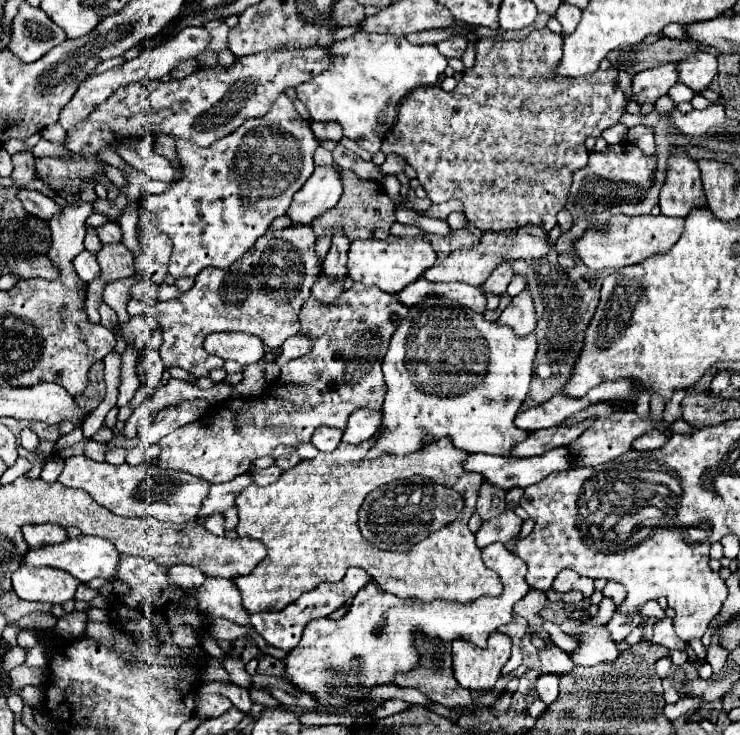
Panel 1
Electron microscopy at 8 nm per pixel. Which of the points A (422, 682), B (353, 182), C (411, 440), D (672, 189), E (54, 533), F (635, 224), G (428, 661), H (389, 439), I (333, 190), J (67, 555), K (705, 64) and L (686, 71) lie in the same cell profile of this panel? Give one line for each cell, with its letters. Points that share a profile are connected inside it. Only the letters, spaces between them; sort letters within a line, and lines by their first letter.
A G
B
C H
D
E
F
I
J
K L

